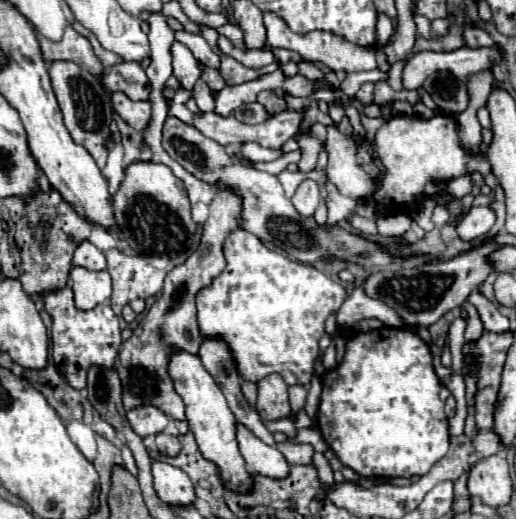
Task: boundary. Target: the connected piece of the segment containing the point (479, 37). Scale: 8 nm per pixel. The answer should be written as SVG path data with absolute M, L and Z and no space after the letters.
M470 23L464 25L464 41L468 47L494 47L496 45L486 31L482 31L480 27L474 27Z

